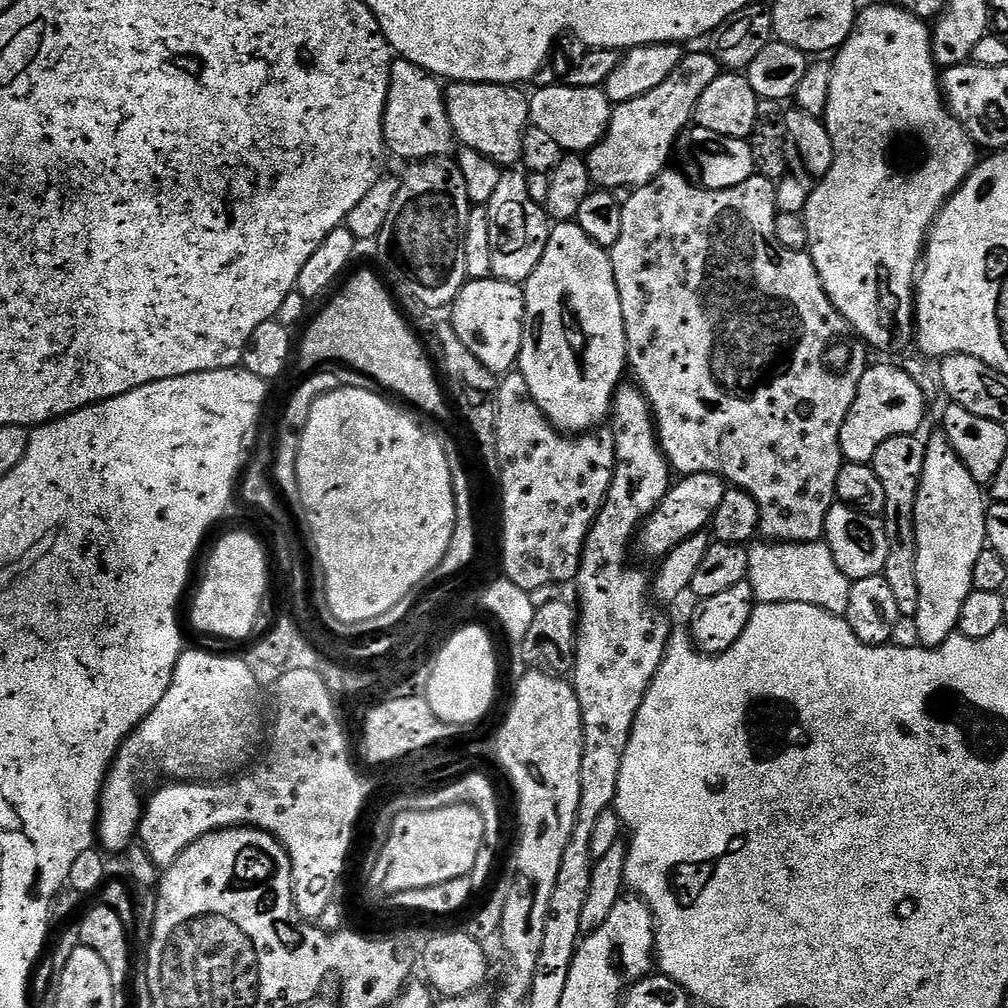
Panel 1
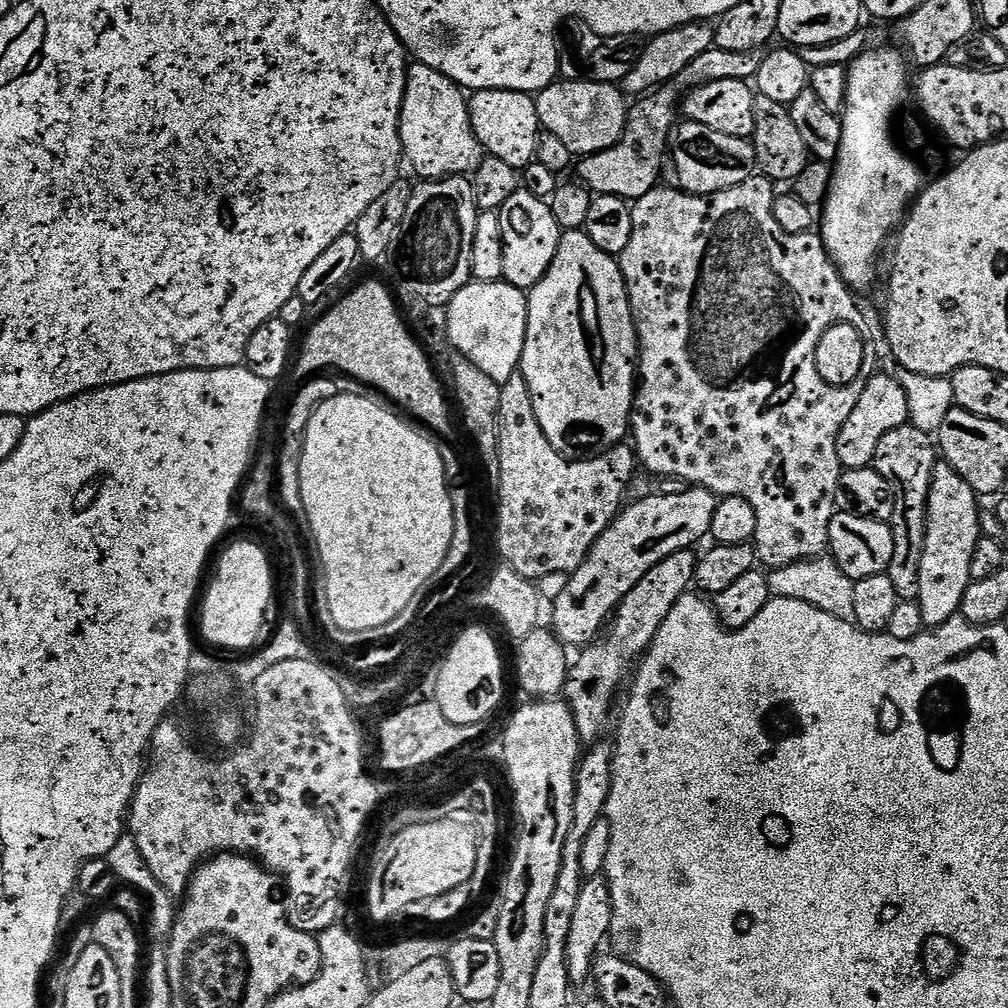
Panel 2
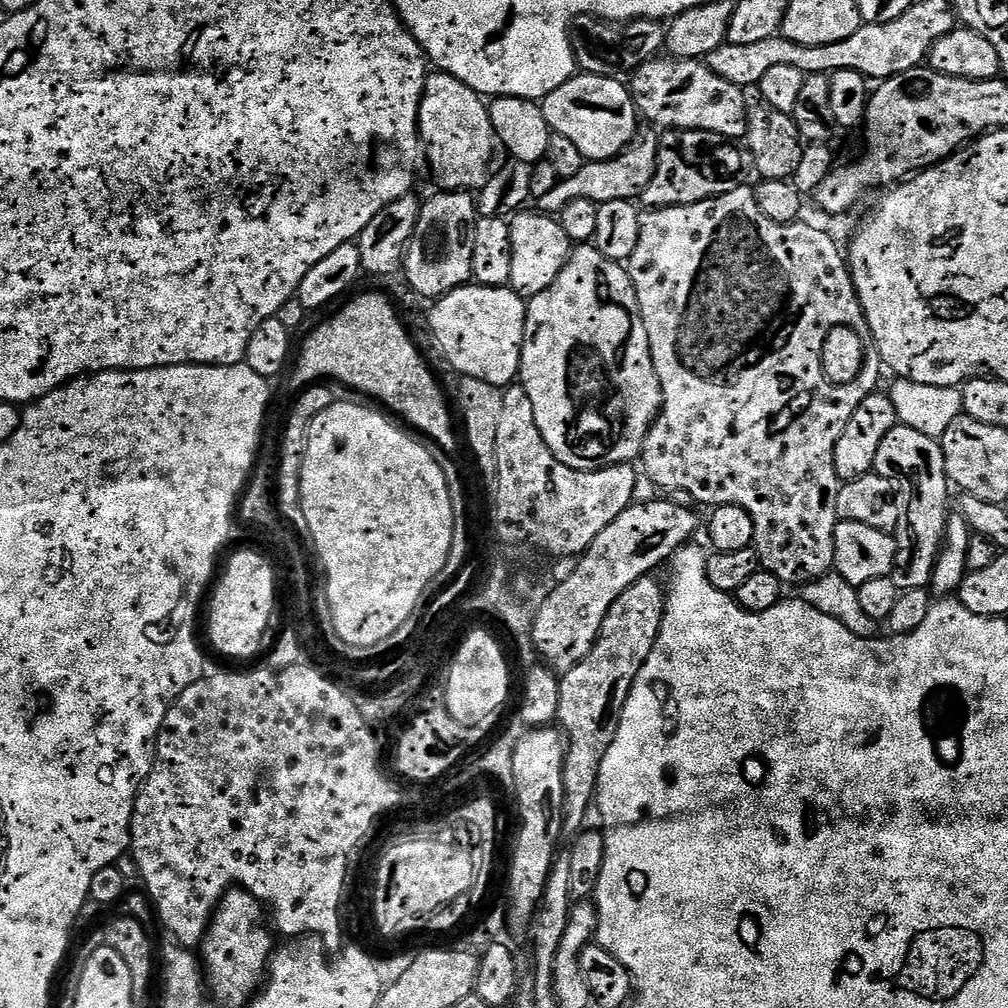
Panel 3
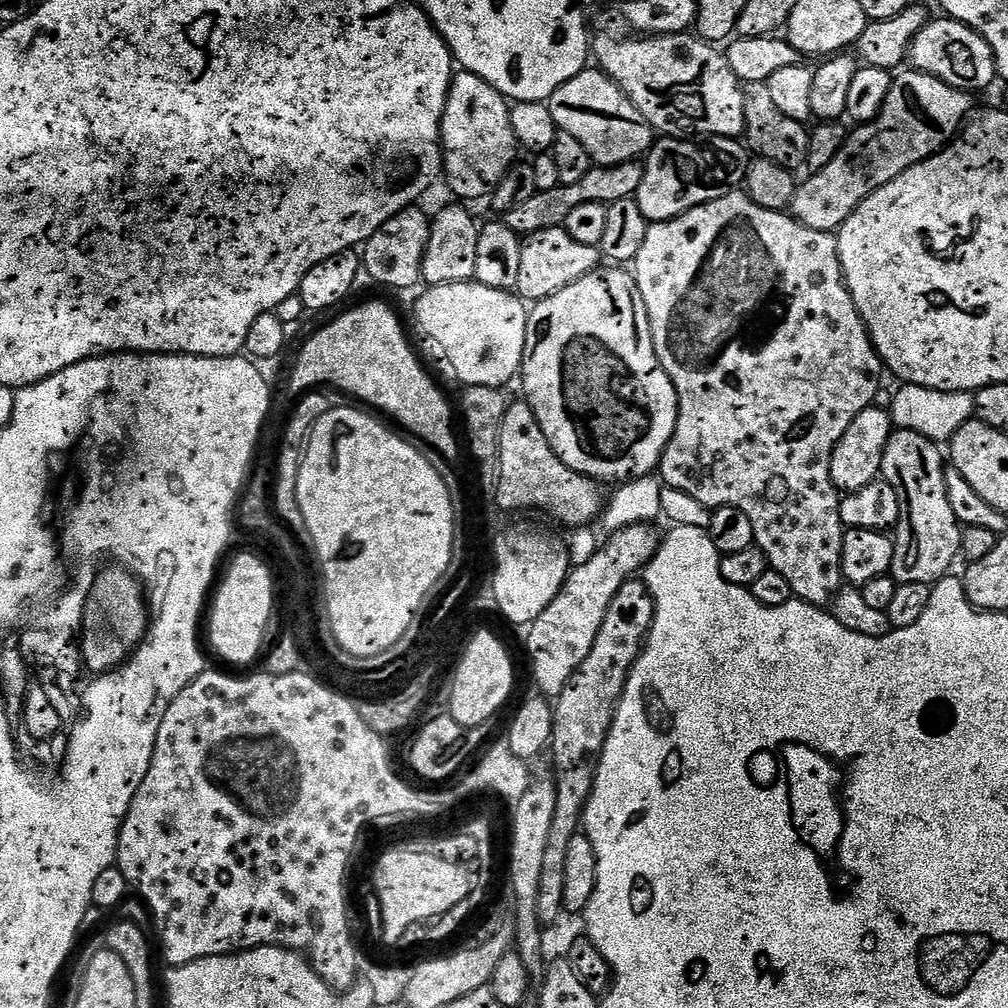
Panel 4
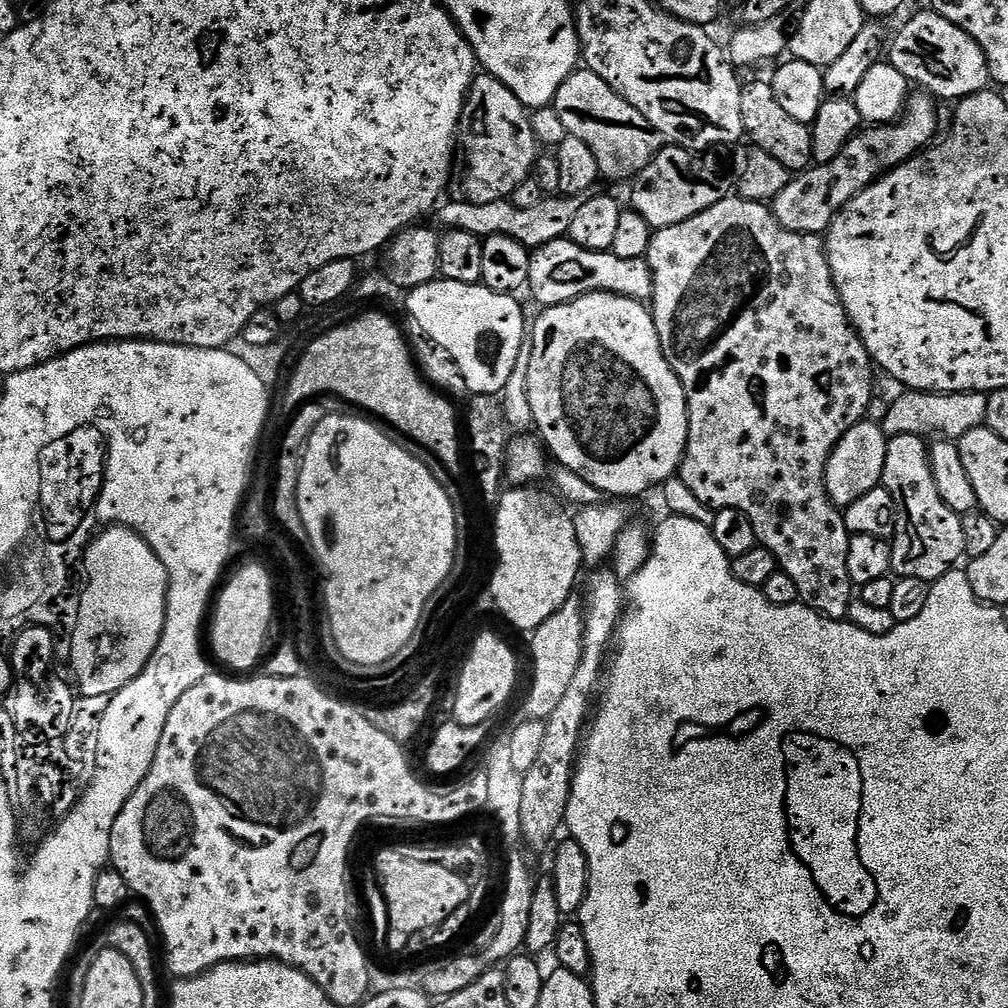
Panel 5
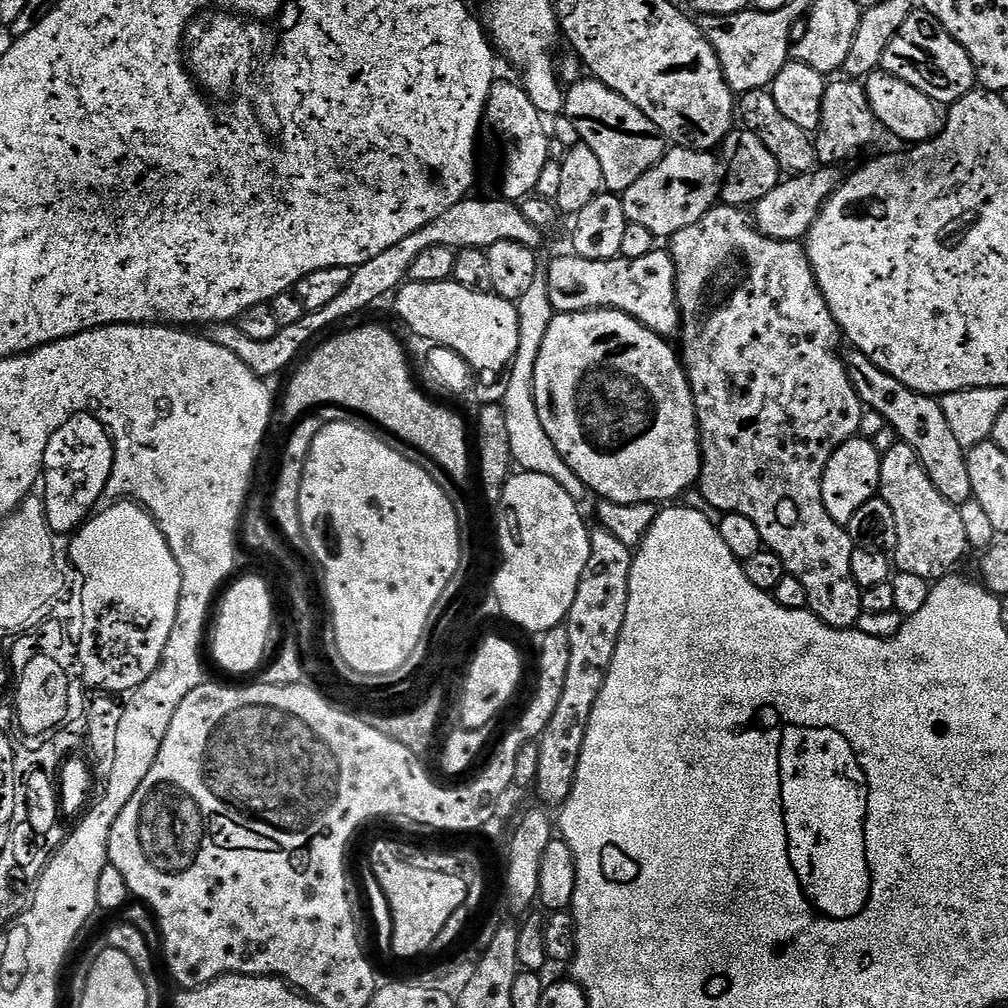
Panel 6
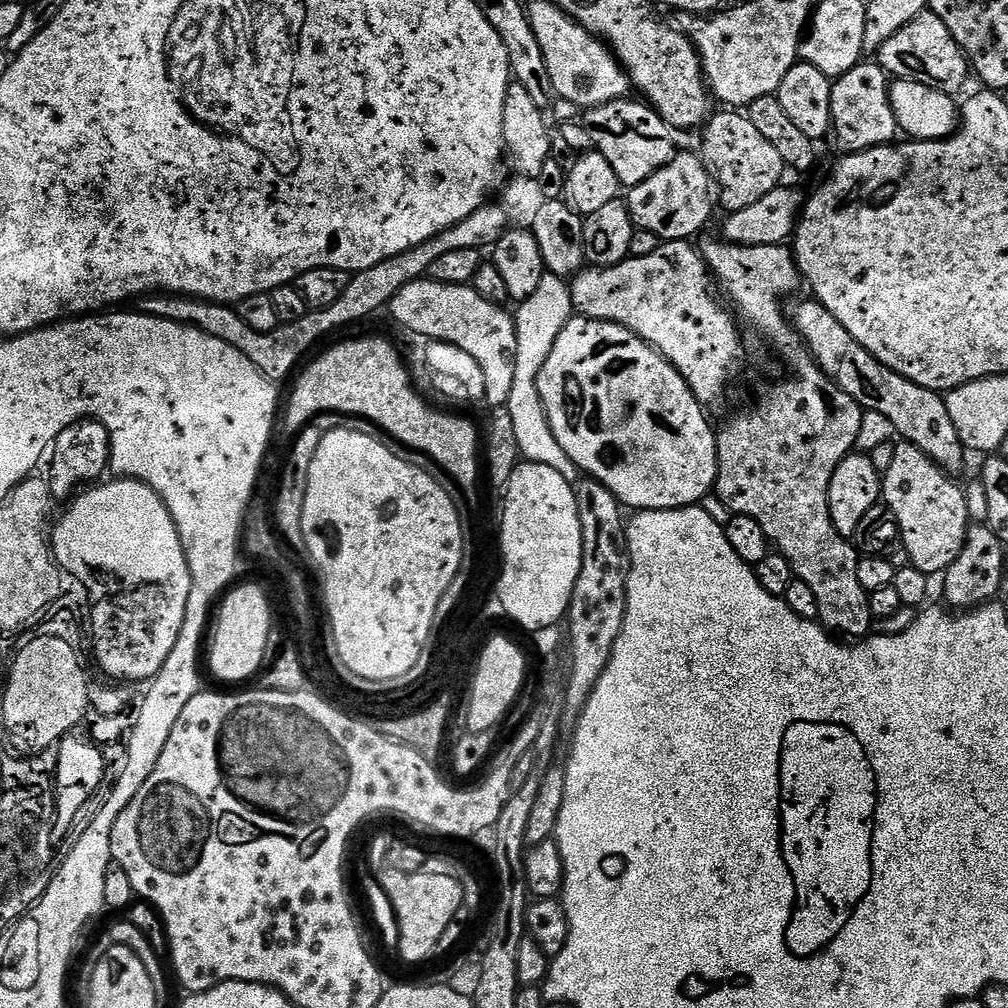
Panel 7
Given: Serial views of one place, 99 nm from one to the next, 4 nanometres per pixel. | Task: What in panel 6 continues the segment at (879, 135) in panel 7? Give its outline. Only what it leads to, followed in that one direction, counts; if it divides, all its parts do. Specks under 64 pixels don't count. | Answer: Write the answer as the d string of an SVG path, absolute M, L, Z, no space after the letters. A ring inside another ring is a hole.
M836 78L824 89L822 98L822 118L820 126L814 133L816 141L816 159L824 166L844 166L863 148L868 148L876 140L878 125L876 115L870 106L863 83L856 78Z

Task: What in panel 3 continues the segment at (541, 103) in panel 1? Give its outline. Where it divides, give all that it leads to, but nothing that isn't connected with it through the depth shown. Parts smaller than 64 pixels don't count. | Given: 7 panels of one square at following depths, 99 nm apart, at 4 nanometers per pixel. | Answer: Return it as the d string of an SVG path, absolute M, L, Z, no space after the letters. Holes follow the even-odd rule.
M576 74L568 79L565 84L558 86L550 95L542 101L544 117L555 135L562 138L570 138L578 150L582 150L585 161L615 160L621 152L629 147L628 144L636 136L636 120L638 113L636 104L632 100L629 85L623 79L615 76L590 76Z

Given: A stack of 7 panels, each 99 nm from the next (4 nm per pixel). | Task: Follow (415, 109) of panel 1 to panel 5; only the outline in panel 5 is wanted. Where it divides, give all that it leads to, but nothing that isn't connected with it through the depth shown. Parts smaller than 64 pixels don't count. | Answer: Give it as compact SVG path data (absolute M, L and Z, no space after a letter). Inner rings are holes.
M480 74L472 81L472 87L464 97L458 140L468 159L468 177L464 180L463 195L470 204L508 200L514 190L533 175L538 145L529 109L518 102L512 91L498 82L498 78Z

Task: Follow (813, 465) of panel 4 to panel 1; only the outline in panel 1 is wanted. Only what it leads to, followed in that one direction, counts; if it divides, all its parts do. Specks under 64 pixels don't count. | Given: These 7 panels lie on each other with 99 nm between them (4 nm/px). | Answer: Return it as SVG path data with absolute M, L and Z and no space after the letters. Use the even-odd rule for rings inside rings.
M665 170L646 186L627 193L628 200L626 196L623 201L622 234L618 234L618 242L614 242L610 249L614 282L622 302L627 367L631 375L632 372L636 375L635 383L644 391L644 397L652 408L656 421L656 439L660 441L660 449L673 473L685 477L709 472L723 478L732 488L740 488L751 494L754 502L758 502L760 511L759 535L769 541L814 543L823 537L826 514L836 500L838 470L846 462L840 449L842 426L846 422L846 414L850 414L850 406L854 406L858 382L862 382L864 369L869 367L870 356L861 355L858 350L852 369L845 373L845 377L828 376L828 372L824 372L824 344L832 340L832 332L841 332L840 328L845 327L847 322L830 302L822 286L822 278L818 278L818 270L807 251L786 250L786 246L778 242L778 234L774 234L777 185L773 181L757 174L742 182L742 186L710 190L693 184L683 171L672 171Z

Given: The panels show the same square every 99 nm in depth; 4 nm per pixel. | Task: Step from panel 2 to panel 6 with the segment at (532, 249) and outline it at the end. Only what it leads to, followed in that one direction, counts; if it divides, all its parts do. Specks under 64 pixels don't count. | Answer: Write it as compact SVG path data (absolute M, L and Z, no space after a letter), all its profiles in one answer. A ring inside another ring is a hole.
M657 250L646 254L646 258L625 260L591 260L575 254L560 256L548 268L548 297L553 309L561 312L589 312L591 308L616 308L628 316L633 316L640 324L644 324L651 332L665 338L672 338L680 330L680 305L676 303L676 267L667 251Z

